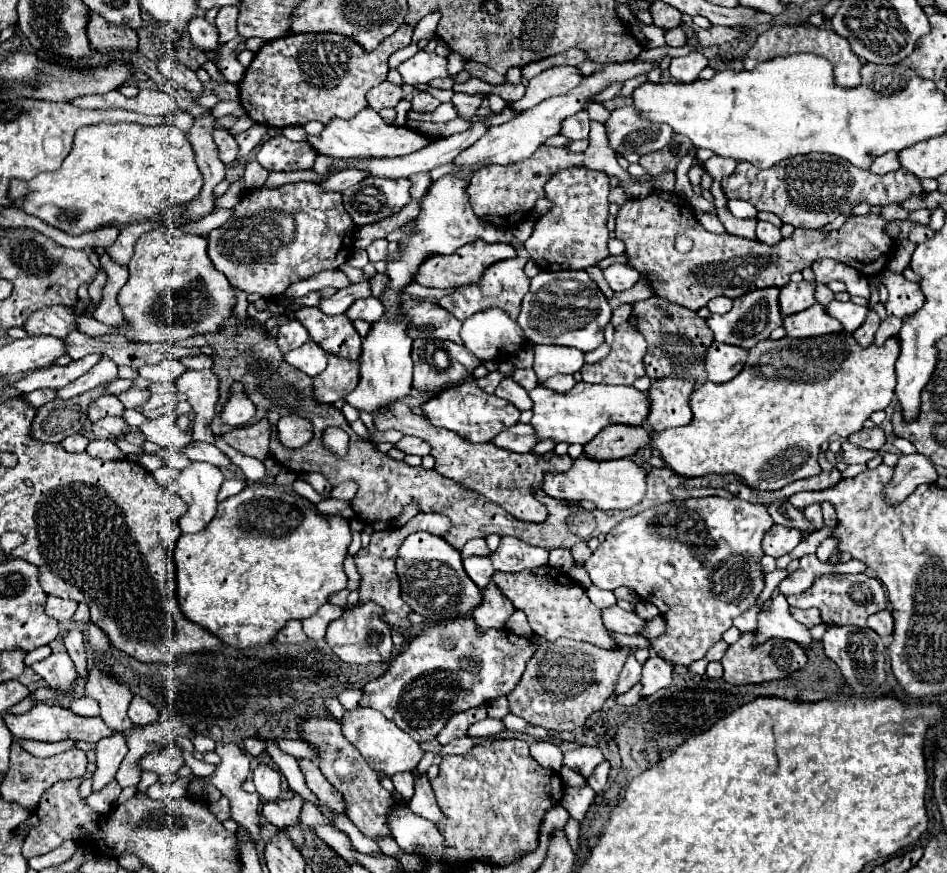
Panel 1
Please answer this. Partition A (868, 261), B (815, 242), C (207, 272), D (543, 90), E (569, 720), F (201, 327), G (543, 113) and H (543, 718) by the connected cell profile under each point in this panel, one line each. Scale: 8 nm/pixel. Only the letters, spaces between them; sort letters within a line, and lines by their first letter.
A B
C F
D
E H
G

